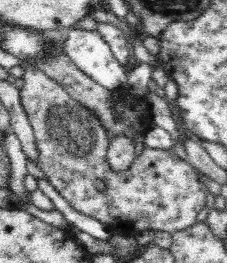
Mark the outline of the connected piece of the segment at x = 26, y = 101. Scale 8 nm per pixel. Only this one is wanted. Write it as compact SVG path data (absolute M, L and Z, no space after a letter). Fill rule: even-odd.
M34 66L25 67L20 103L34 130L37 165L76 211L98 219L114 234L135 235L146 229L172 234L197 222L198 213L206 205L208 187L194 166L178 158L174 149L144 146L130 169L116 173L107 160L109 136L97 115L74 101L59 83ZM102 180L108 184L106 193L97 190Z

